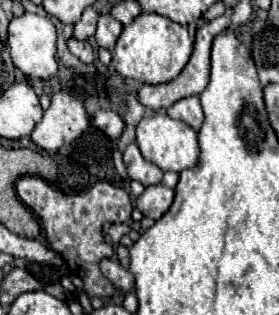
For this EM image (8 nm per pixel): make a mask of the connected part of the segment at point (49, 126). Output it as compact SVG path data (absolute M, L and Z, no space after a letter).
M59 92L51 98L51 106L43 112L41 122L31 132L31 140L47 152L57 152L61 146L77 140L87 128L89 118L83 104L69 94Z

